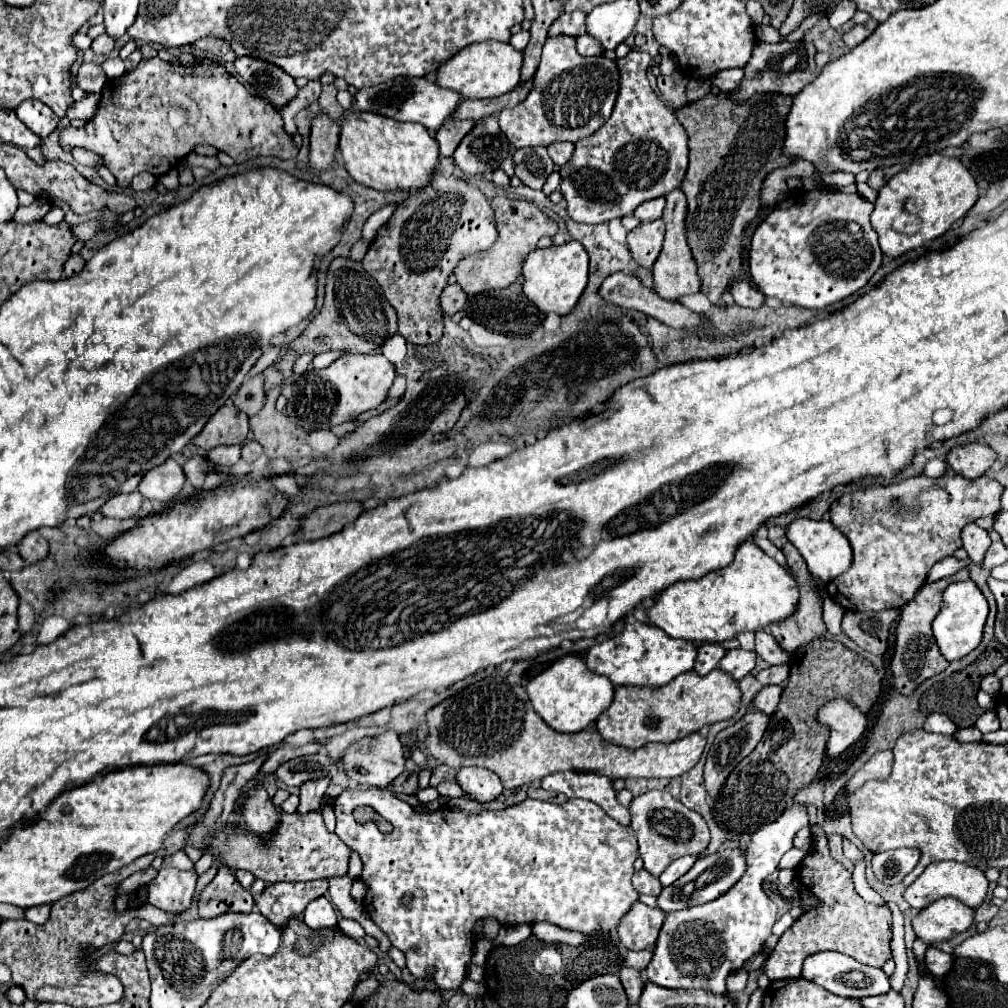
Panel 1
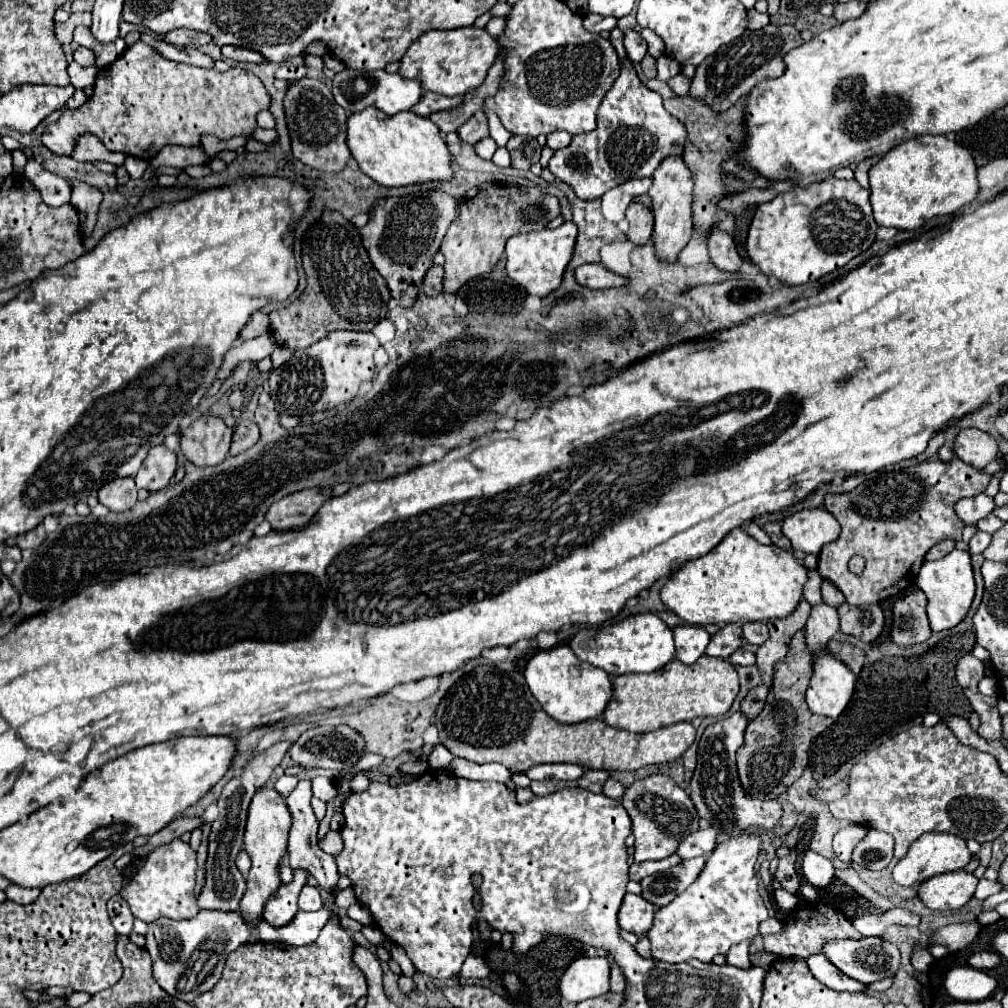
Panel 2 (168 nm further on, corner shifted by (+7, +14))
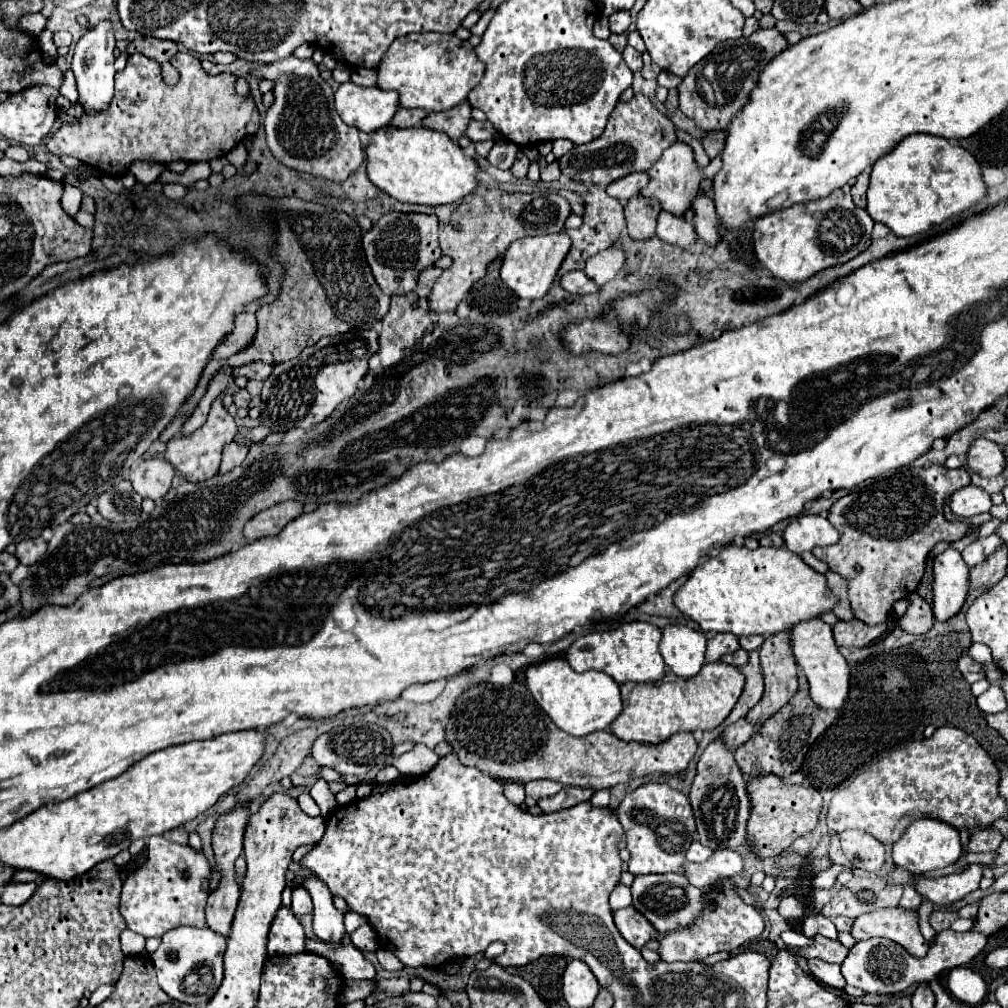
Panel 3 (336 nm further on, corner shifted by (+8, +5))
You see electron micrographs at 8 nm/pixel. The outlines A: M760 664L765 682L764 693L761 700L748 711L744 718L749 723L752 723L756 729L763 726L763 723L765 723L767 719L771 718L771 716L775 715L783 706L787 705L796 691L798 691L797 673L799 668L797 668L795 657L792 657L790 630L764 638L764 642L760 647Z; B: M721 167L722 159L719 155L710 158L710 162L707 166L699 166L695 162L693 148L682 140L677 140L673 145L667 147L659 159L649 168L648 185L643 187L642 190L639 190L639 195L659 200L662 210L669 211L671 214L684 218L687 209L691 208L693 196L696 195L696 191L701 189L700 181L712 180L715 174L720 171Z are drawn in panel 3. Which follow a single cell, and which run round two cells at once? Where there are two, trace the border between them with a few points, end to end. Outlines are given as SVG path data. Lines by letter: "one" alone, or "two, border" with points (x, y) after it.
A: one
B: one

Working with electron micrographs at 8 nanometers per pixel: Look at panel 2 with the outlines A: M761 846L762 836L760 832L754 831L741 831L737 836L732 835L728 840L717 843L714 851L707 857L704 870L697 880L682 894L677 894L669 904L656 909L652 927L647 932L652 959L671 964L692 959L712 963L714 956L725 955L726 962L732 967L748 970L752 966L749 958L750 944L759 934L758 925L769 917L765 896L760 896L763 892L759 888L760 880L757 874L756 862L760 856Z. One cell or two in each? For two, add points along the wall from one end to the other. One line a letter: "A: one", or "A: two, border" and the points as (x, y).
A: two, border (751, 939), (747, 938), (738, 941), (725, 954)

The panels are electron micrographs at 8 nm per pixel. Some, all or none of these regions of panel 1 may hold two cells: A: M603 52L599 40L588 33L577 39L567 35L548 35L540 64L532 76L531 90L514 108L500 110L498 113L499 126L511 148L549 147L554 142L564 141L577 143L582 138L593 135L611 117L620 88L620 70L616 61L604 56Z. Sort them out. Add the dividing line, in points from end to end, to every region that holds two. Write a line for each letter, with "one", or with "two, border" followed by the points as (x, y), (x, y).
A: two, border (576, 39), (575, 47), (581, 54), (587, 56), (602, 54)

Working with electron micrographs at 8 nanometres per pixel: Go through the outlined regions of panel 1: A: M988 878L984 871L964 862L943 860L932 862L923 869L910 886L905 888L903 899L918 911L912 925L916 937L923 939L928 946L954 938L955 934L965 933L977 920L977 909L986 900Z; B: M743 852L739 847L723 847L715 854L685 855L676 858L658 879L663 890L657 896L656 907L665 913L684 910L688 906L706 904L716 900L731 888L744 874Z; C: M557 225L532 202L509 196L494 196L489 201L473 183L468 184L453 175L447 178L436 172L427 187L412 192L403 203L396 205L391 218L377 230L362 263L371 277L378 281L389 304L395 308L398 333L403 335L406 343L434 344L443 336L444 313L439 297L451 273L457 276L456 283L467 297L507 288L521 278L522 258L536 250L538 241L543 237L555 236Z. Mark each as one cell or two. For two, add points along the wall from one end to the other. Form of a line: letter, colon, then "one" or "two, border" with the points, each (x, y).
A: two, border (976, 910), (957, 897), (944, 895), (931, 901), (918, 911)
B: two, border (706, 855), (703, 855), (685, 874), (664, 887)
C: two, border (490, 201), (497, 230), (496, 239), (487, 248), (463, 258), (453, 268), (453, 272)

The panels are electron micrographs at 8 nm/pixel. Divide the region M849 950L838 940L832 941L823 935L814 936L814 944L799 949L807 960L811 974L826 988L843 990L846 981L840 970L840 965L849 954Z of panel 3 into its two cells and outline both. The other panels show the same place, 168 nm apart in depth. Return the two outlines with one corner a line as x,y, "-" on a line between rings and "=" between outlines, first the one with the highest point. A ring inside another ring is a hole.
815,935
814,944
800,948
799,952
805,959
816,958
826,961
826,963
841,965
849,954
849,950
838,940
832,941
823,935
=
816,958
806,960
807,967
809,971
811,971
811,974
813,974
821,984
824,984
826,988
844,989
846,981
841,973
840,965
826,963
826,961

